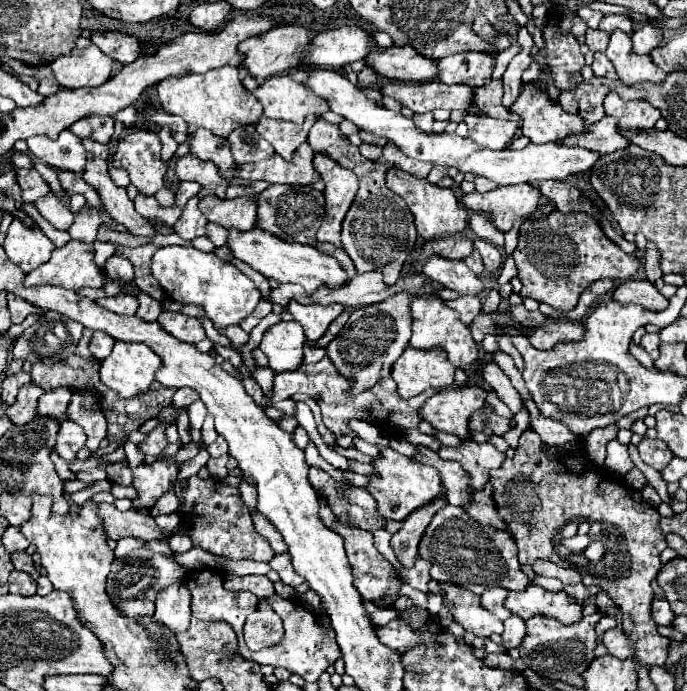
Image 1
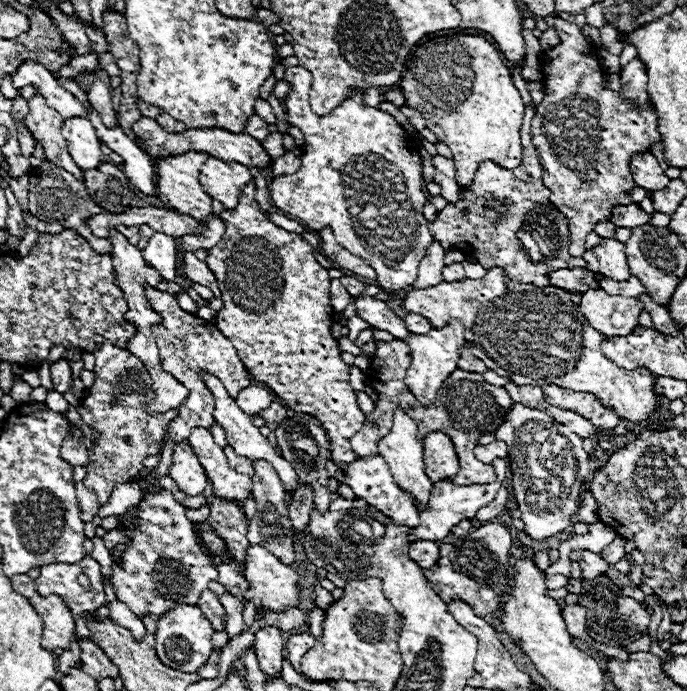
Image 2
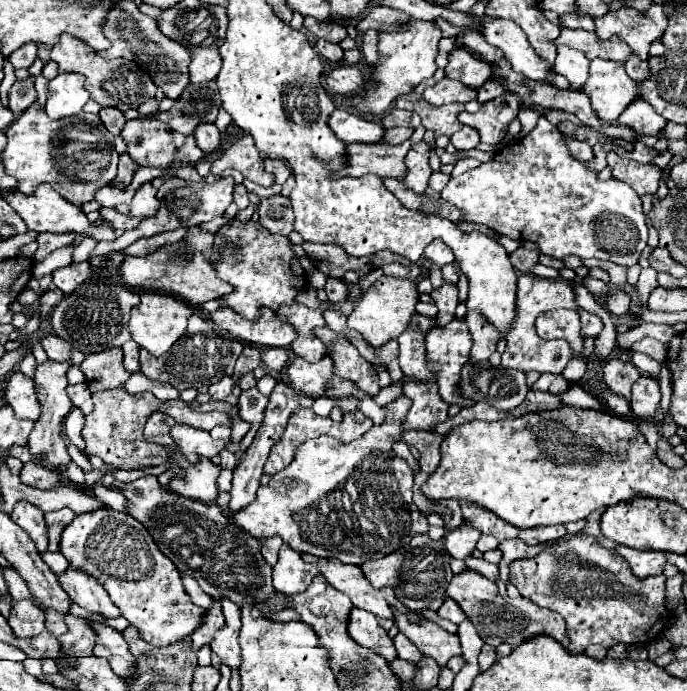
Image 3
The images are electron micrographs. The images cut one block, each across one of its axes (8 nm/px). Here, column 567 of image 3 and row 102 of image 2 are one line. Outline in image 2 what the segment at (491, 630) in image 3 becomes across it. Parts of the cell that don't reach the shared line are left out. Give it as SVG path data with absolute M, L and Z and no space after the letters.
M634 58L630 64L624 66L624 70L620 72L620 92L626 100L630 102L636 102L640 110L646 108L646 102L648 102L648 94L646 94L646 84L648 84L648 76L646 76L646 70L644 70L644 64Z

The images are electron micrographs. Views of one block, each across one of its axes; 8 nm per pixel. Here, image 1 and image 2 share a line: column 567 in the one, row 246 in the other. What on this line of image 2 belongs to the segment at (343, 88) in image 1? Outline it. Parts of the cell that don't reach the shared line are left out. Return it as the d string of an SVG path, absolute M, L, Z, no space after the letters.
M156 232L142 252L146 262L154 266L164 280L172 282L176 278L176 240L172 236Z

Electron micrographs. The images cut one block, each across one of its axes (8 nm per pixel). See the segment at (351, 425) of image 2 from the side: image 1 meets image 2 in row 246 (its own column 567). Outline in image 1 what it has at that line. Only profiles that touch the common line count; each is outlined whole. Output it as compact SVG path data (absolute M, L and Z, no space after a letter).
M554 210L536 220L528 220L520 226L518 248L512 258L516 260L518 278L522 282L520 296L534 298L556 310L568 312L578 304L580 294L596 280L630 280L638 272L638 258L622 252L612 240L608 240L598 222L584 212L564 214Z

